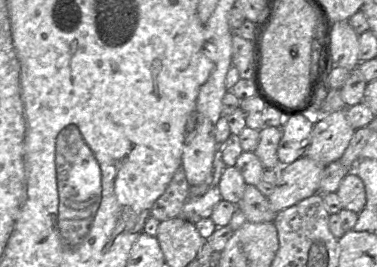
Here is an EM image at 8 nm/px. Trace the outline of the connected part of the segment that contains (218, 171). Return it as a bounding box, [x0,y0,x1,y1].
[180,148,225,224]

